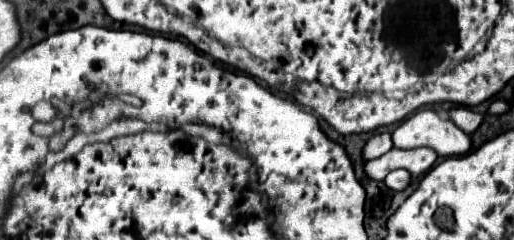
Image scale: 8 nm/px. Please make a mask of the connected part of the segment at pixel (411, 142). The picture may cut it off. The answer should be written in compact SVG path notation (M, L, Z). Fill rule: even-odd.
M419 110L419 112L415 112L411 118L403 120L395 128L393 146L399 148L399 150L417 148L417 146L429 146L439 156L461 156L461 154L467 154L471 150L472 141L470 135L467 135L463 130L459 130L457 126L453 126L449 120L439 118L433 110Z

